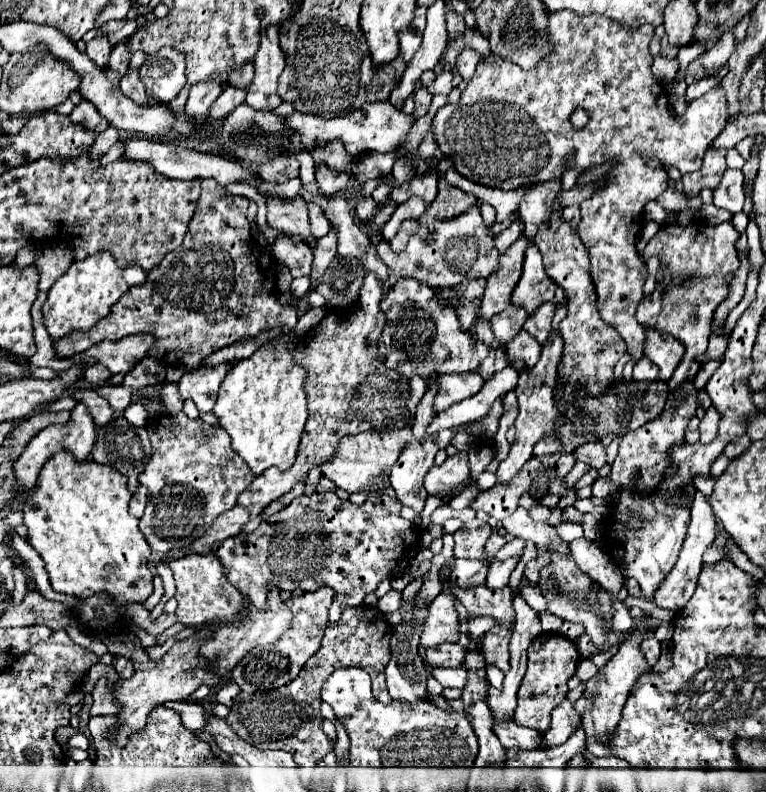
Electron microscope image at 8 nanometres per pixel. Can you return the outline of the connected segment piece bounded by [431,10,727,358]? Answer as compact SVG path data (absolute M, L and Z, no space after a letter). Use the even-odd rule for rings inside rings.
M561 10L549 14L547 34L551 52L531 70L521 70L517 64L497 58L495 54L483 56L477 64L475 76L461 92L461 100L437 110L431 122L431 132L439 150L451 158L461 176L483 186L499 186L503 190L531 186L537 172L543 180L553 180L559 178L563 170L611 164L609 172L603 176L603 188L593 192L593 196L579 206L581 222L577 226L577 234L591 256L591 278L595 282L601 318L621 334L631 358L643 358L645 328L637 322L635 310L643 296L647 266L639 258L635 242L643 226L643 206L667 188L667 172L649 168L647 160L659 158L665 166L673 166L681 174L699 170L705 150L727 124L725 92L721 88L711 88L705 96L693 100L683 116L673 114L667 104L665 88L651 72L653 54L649 52L649 42L653 38L653 26L649 24L621 28L621 24L605 16L579 18L571 16L569 10ZM577 108L585 108L589 112L589 124L581 130L573 128L569 122L569 116Z

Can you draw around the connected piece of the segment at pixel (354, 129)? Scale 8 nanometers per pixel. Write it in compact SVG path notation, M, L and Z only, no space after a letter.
M367 102L365 106L361 106L361 110L353 110L353 112L345 114L343 118L331 118L331 120L303 114L303 112L295 112L287 118L287 126L301 134L301 142L305 148L311 150L317 144L323 144L329 140L341 140L345 144L347 152L353 156L367 152L367 150L375 150L375 152L397 150L399 146L405 144L405 138L411 132L411 128L415 126L415 122L417 122L417 118L413 114L405 114L403 110L393 108L389 102Z

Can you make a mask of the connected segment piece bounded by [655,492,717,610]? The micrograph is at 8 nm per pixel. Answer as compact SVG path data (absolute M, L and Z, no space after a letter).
M697 492L693 506L691 506L691 520L689 520L689 526L687 526L687 536L685 536L685 542L681 546L679 558L677 558L673 570L669 572L669 578L665 578L665 584L659 586L659 590L655 594L655 604L659 608L679 610L691 598L691 594L695 592L695 586L697 586L697 576L699 576L701 566L703 566L701 556L715 540L715 526L717 526L717 518L713 514L713 508L709 506L709 496L705 496L703 492Z

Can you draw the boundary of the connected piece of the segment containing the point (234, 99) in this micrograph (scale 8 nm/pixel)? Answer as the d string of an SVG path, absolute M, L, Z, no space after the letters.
M225 86L225 90L221 92L221 96L213 102L211 110L209 110L209 116L213 120L219 120L223 116L227 116L229 112L232 112L245 102L245 96L247 96L247 88L235 88L235 86Z

